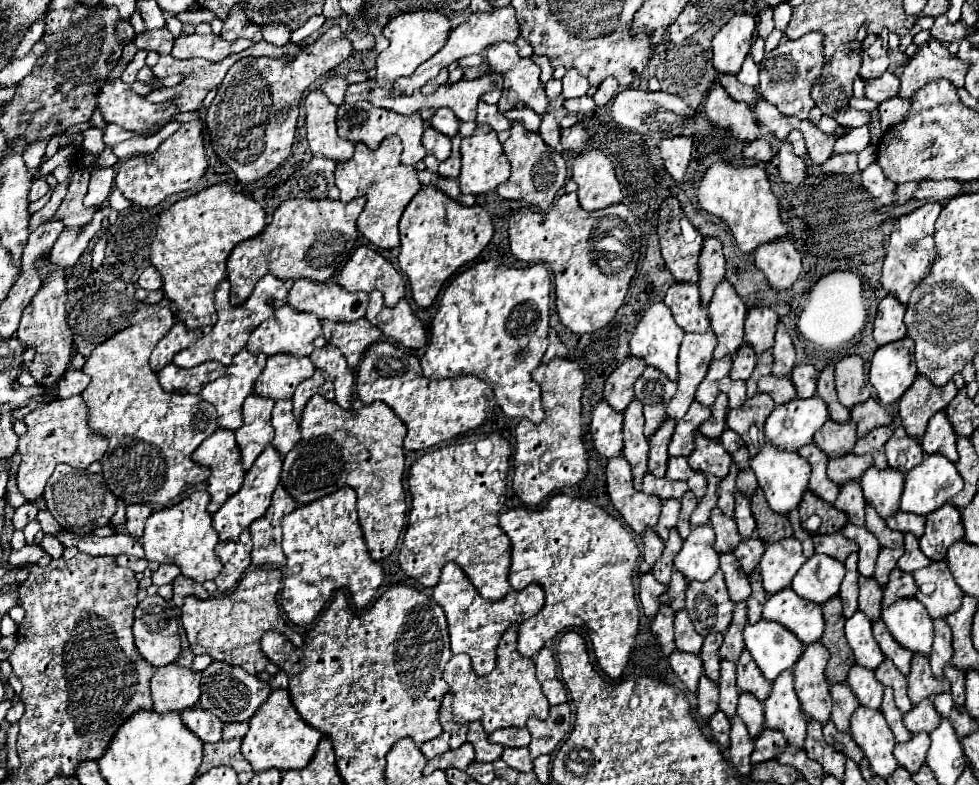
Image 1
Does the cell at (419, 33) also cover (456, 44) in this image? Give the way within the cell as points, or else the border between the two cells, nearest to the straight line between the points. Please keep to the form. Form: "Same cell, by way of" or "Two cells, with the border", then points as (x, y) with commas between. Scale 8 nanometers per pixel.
Two cells, with the border (392, 91), (396, 79), (411, 76), (423, 62), (429, 60), (431, 56), (434, 56), (441, 50), (452, 30)

